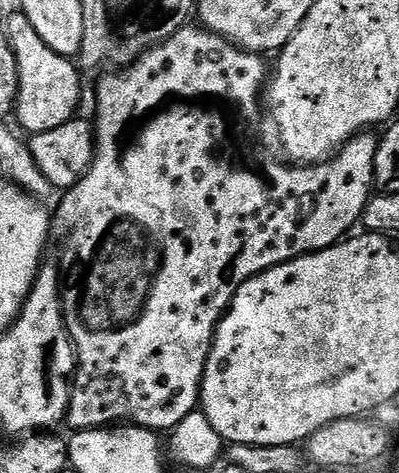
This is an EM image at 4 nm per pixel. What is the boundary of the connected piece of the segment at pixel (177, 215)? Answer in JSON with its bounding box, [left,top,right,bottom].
[55,24,379,432]

